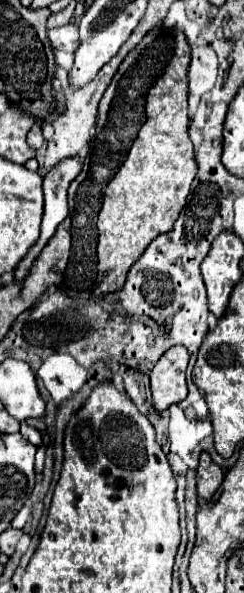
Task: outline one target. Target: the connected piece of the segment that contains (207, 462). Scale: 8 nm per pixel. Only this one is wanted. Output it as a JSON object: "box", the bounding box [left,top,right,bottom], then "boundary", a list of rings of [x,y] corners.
{"box":[196,451,224,501],"boundary":[[[204,451],[200,455],[200,465],[198,465],[198,477],[196,477],[196,485],[198,485],[198,495],[206,501],[212,499],[212,495],[216,493],[216,489],[220,487],[222,479],[224,479],[224,471],[210,459],[210,455]]]}

